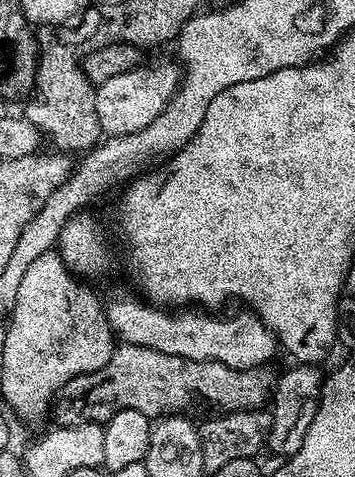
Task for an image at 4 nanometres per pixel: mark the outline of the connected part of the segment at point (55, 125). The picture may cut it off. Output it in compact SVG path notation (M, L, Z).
M49 35L45 46L39 49L39 66L36 75L37 96L29 103L29 108L23 111L42 136L54 143L61 153L84 153L96 146L103 132L99 125L99 109L95 109L97 87L94 80L85 76L85 68L81 63L73 64L73 55L65 51L65 47L57 47L57 39Z

